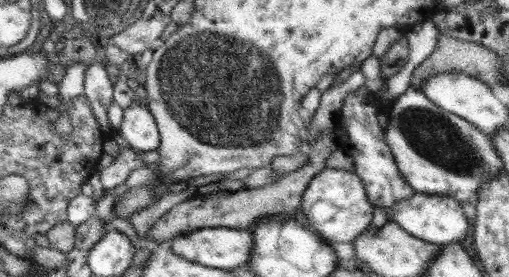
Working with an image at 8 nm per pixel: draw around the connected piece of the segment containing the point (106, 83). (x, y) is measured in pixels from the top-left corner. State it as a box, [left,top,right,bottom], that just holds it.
[82,63,114,134]

